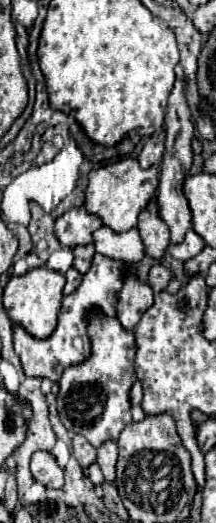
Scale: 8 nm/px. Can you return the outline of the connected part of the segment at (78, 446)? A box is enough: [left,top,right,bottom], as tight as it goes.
[72,435,96,469]

